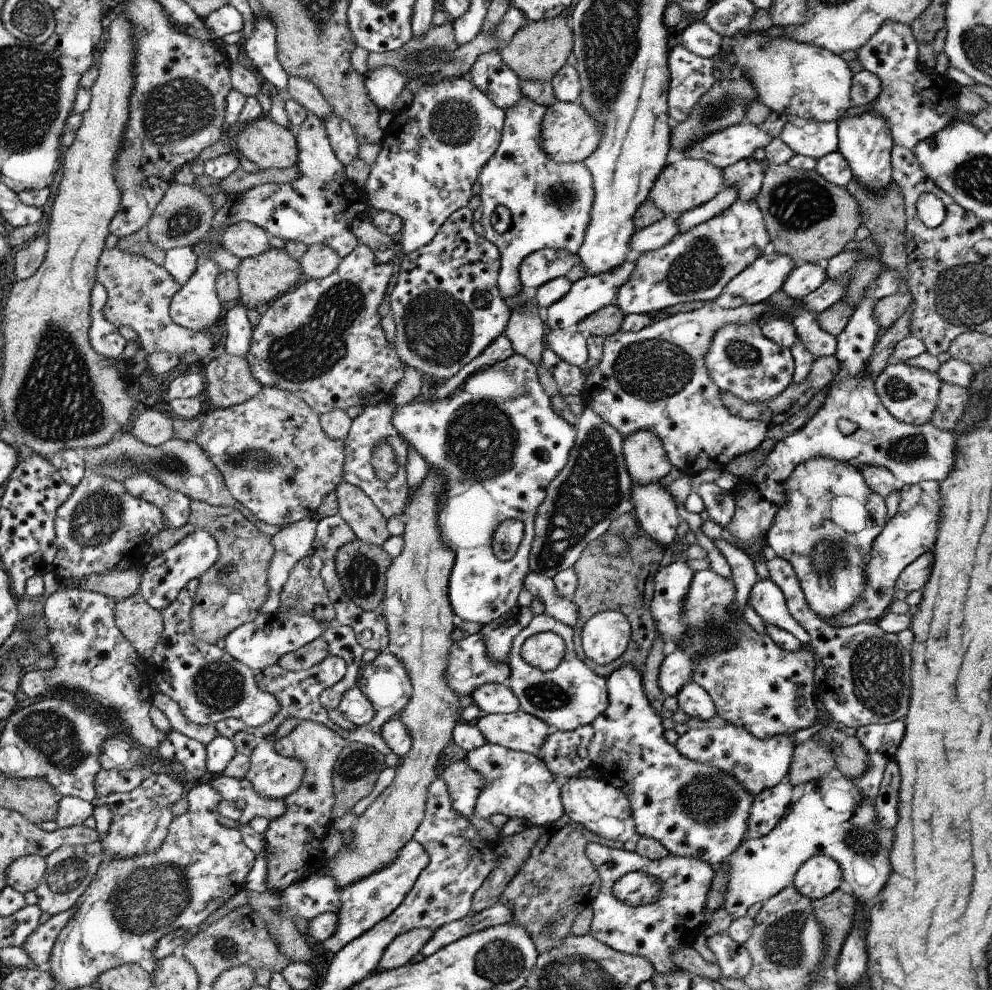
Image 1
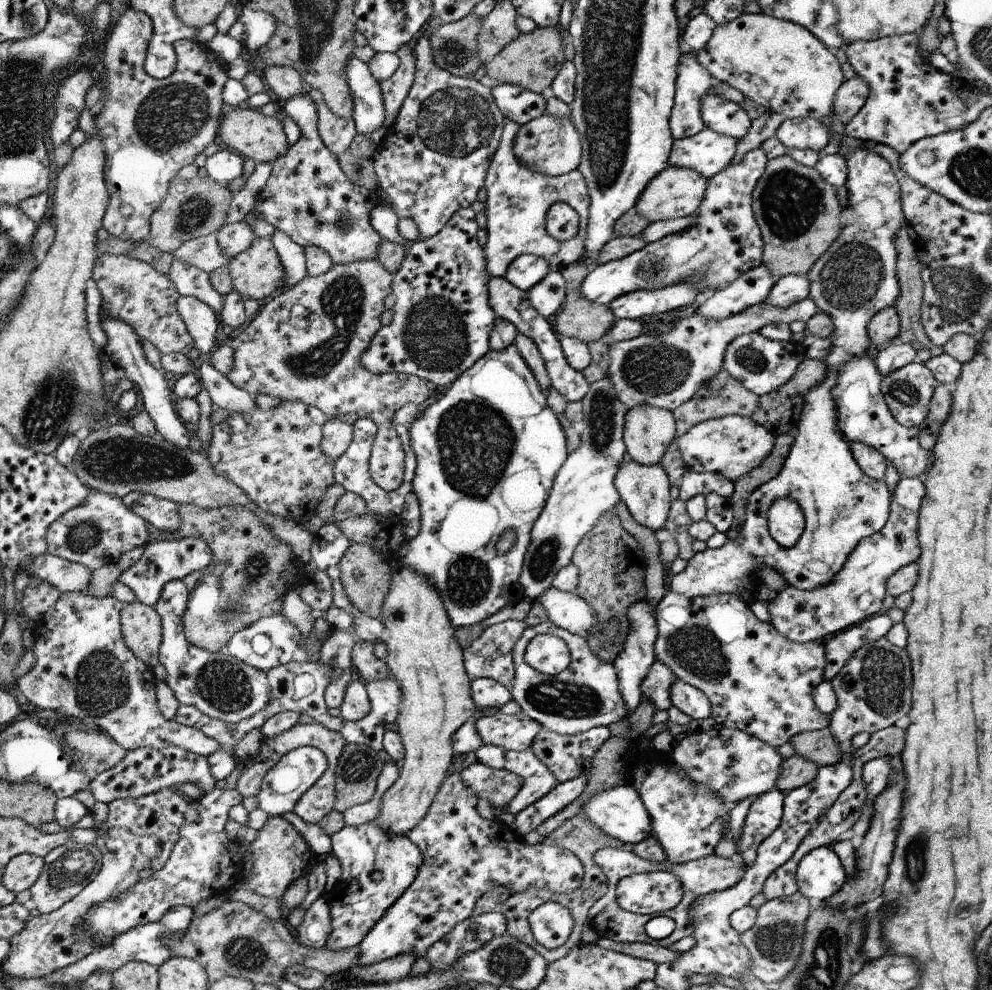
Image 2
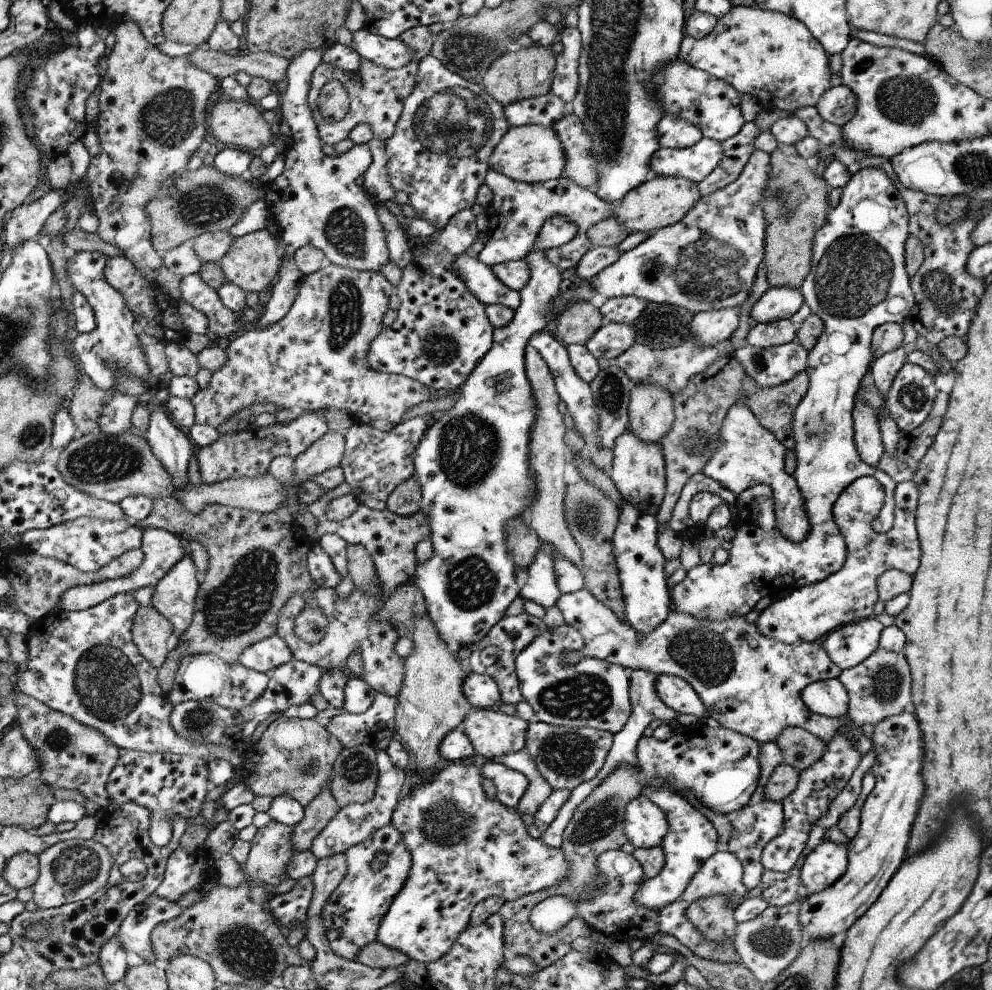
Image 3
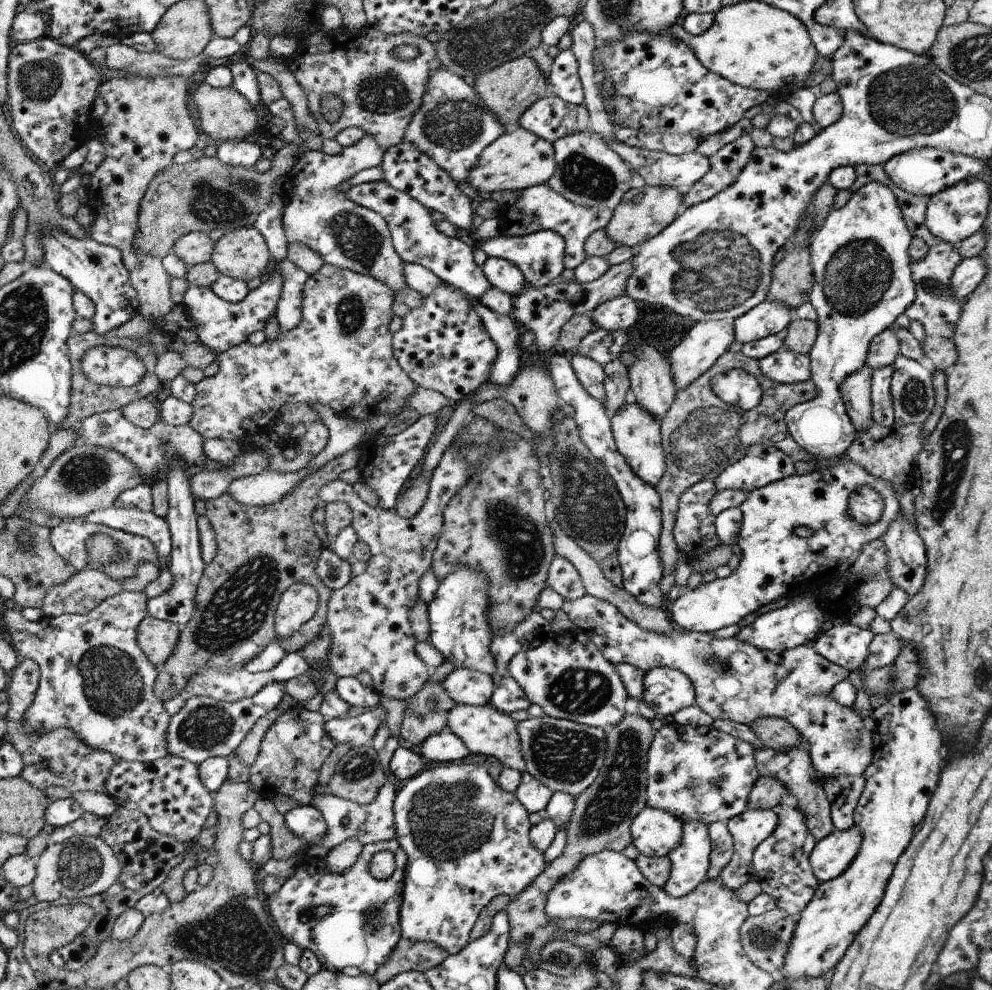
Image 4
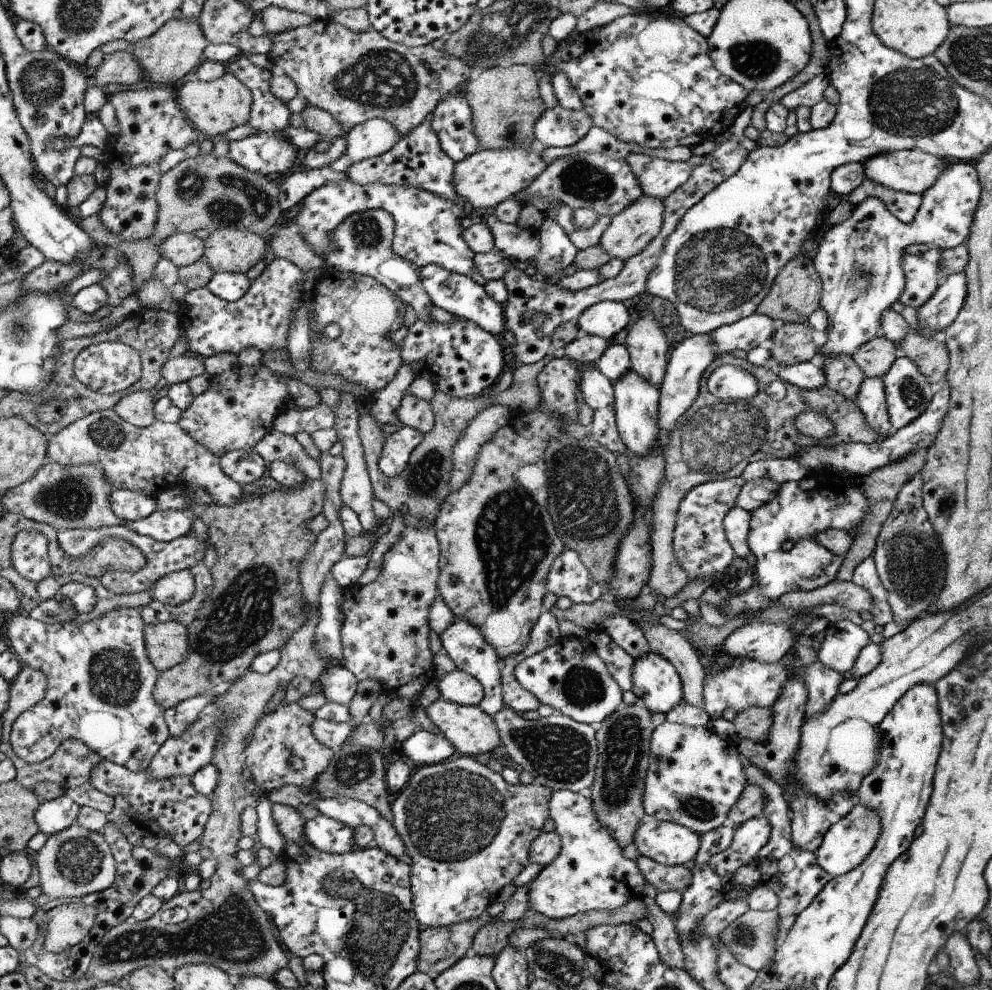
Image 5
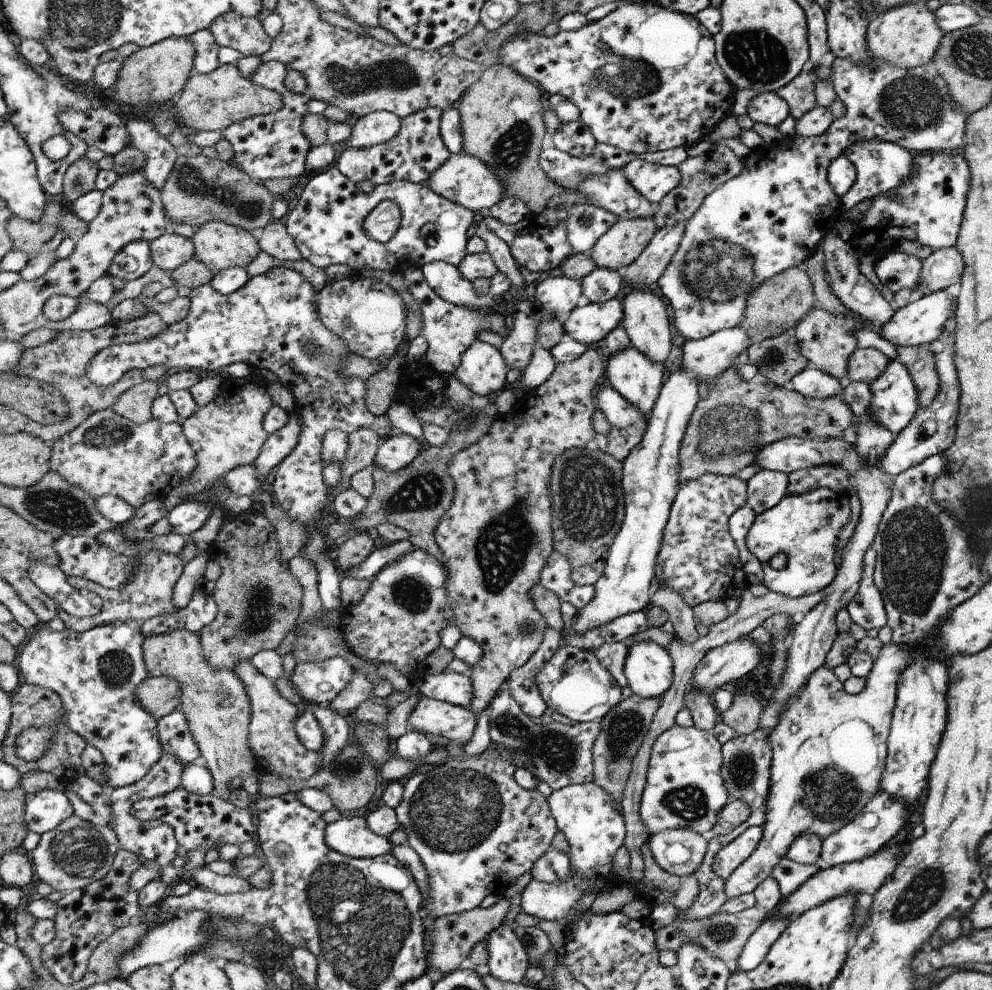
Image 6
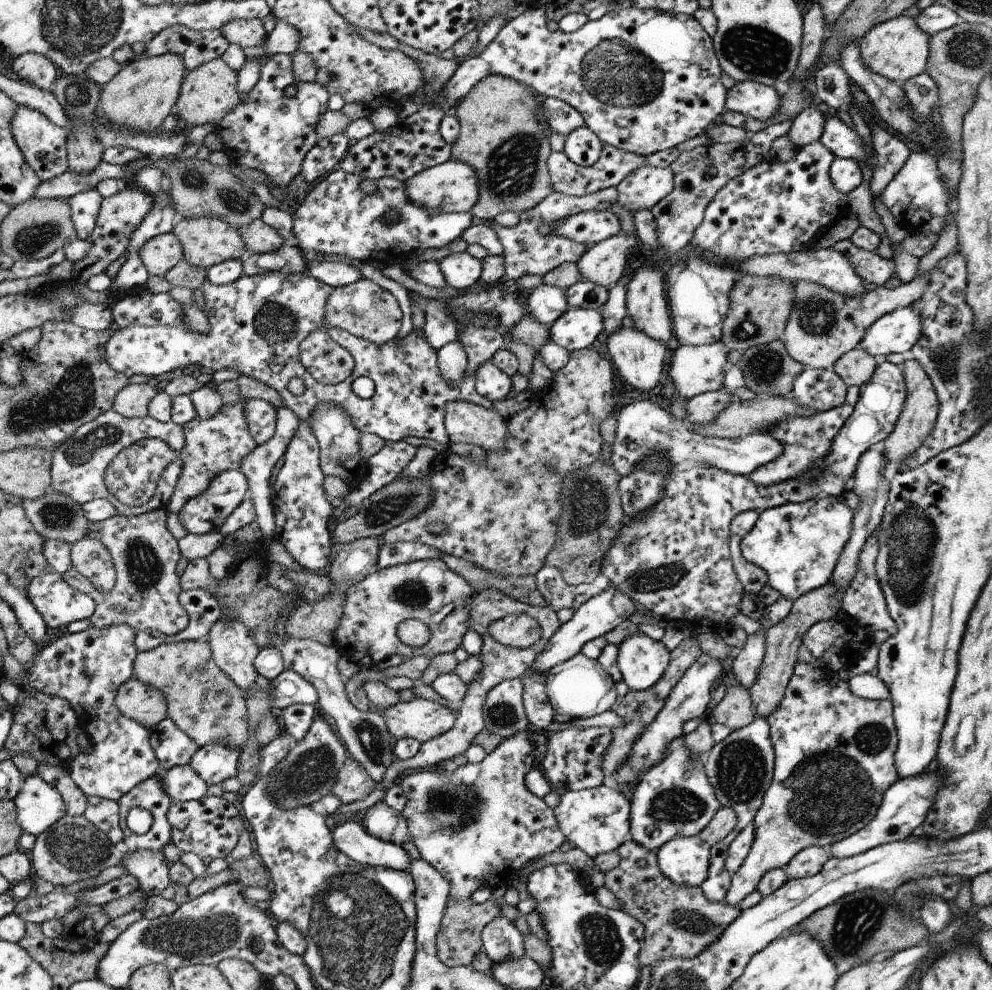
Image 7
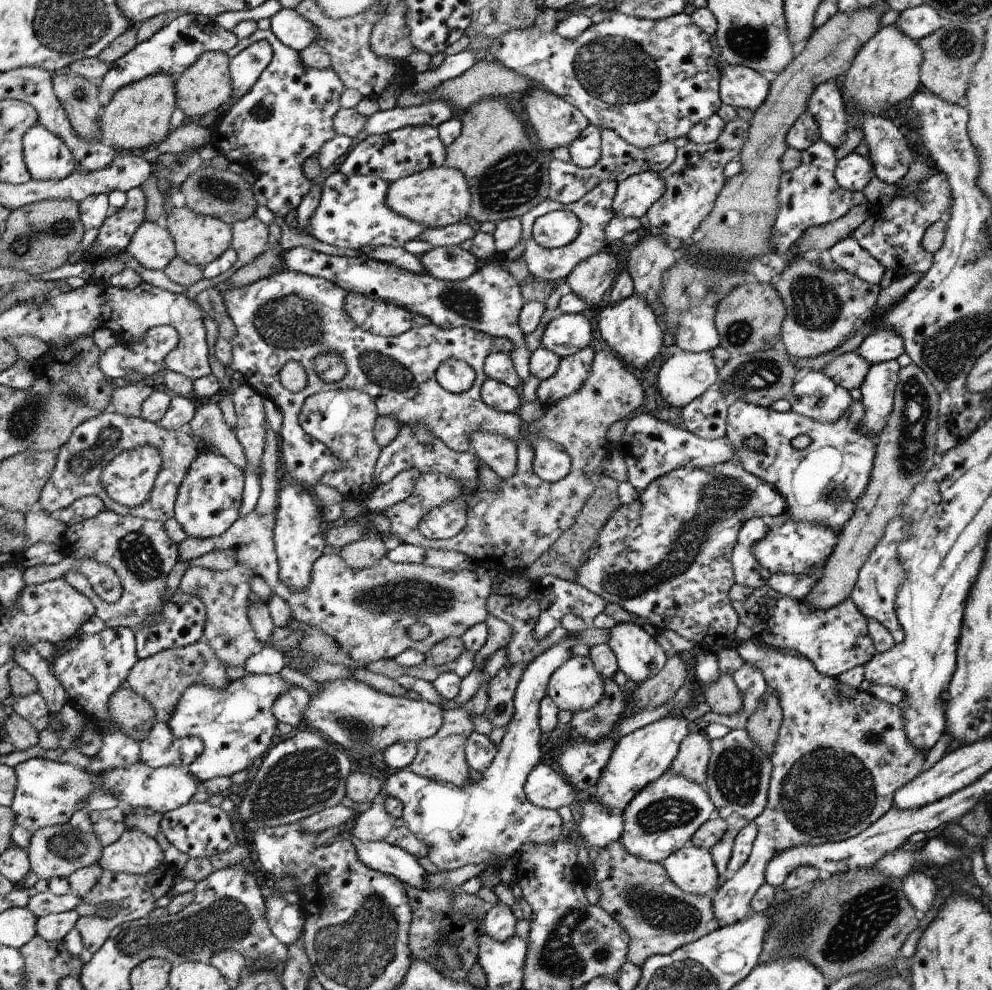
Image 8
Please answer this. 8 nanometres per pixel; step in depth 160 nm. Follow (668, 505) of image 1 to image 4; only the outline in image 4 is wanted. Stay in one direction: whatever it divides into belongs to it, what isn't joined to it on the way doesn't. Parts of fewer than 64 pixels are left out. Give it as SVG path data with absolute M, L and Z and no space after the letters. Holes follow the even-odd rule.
M629 397L628 401L611 417L611 429L616 446L625 461L642 480L655 488L667 464L662 448L661 422Z

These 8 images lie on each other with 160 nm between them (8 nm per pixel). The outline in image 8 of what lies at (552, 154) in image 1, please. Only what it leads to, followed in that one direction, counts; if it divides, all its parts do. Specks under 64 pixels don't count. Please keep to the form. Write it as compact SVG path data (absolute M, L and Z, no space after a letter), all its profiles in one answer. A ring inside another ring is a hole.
M446 165L426 169L388 185L385 203L392 212L425 227L445 227L469 219L471 187L458 169Z

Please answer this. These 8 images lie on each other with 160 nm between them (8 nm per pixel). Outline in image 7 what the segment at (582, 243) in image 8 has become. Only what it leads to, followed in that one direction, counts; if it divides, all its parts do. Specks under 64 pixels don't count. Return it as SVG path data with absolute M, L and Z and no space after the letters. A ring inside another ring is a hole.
M614 187L584 197L574 197L554 191L534 208L522 212L518 224L514 227L504 228L493 220L491 228L496 232L498 241L504 246L503 256L506 260L505 274L501 282L505 279L517 280L527 274L544 277L560 264L577 264L588 249L584 244L560 236L556 232L558 222L588 210L609 210L612 204L618 202L617 197L617 190Z

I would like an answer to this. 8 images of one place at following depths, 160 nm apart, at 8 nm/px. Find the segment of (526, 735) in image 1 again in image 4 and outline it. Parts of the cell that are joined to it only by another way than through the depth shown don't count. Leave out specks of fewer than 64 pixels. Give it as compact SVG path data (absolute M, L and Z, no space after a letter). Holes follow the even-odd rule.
M491 703L485 705L457 704L447 716L446 728L454 733L466 745L470 754L484 754L491 761L502 762L511 769L524 773L526 763L521 753L521 744L517 735L517 722L509 714L500 712Z

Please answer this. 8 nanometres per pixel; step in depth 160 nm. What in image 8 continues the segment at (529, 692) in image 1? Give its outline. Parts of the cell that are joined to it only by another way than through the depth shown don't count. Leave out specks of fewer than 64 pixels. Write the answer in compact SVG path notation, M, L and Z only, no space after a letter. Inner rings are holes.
M572 655L551 674L545 694L559 710L574 714L592 708L603 692L602 675L596 672L592 661Z

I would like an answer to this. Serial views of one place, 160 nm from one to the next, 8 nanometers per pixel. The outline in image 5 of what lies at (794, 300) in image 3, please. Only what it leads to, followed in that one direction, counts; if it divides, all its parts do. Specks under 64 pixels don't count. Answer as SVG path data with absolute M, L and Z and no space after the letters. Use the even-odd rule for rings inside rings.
M756 312L731 325L722 325L709 333L716 356L727 355L734 350L752 350L764 340L772 338L774 319Z

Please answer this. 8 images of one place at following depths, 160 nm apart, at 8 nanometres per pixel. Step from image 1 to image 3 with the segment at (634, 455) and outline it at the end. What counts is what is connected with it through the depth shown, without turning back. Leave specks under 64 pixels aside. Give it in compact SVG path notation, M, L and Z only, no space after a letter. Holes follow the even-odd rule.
M656 383L634 384L627 409L628 431L645 441L660 444L675 421L673 394Z

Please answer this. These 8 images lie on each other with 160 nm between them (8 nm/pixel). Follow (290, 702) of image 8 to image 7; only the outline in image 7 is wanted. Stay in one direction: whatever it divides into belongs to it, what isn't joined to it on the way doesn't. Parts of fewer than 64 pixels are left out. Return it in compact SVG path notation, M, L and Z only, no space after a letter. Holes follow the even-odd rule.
M296 703L287 707L279 716L285 731L298 743L304 740L304 736L308 736L308 730L319 713L317 706Z

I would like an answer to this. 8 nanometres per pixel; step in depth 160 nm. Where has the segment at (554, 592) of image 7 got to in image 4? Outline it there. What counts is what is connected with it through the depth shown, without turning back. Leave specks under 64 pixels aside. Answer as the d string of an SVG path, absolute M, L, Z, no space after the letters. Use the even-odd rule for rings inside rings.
M554 558L547 572L546 584L565 600L576 600L587 594L582 577L566 558Z

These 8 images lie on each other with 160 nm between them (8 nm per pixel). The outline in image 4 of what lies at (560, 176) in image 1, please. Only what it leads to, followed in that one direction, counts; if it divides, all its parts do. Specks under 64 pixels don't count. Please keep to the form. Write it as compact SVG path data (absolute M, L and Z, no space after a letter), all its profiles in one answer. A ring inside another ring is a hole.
M544 184L524 189L516 204L499 207L499 214L496 218L502 225L501 234L504 237L521 237L540 229L550 229L560 233L560 236L563 236L565 240L564 266L574 270L587 257L585 255L585 242L588 236L598 229L605 229L612 215L613 210L610 209L595 209L575 205L562 195L555 193L547 184Z

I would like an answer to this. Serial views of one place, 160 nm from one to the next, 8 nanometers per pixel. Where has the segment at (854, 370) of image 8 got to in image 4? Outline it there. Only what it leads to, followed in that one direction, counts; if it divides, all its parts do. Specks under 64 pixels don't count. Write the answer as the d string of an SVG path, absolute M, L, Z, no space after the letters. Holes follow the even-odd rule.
M892 328L877 334L868 347L865 364L873 370L878 370L891 364L900 354L900 341Z

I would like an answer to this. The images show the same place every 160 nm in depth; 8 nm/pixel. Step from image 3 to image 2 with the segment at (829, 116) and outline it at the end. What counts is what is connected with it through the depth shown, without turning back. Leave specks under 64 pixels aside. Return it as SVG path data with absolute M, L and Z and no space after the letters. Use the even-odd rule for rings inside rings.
M852 77L844 81L840 88L836 89L831 108L832 120L850 120L856 116L864 104L866 104L869 95L869 86L860 77Z

